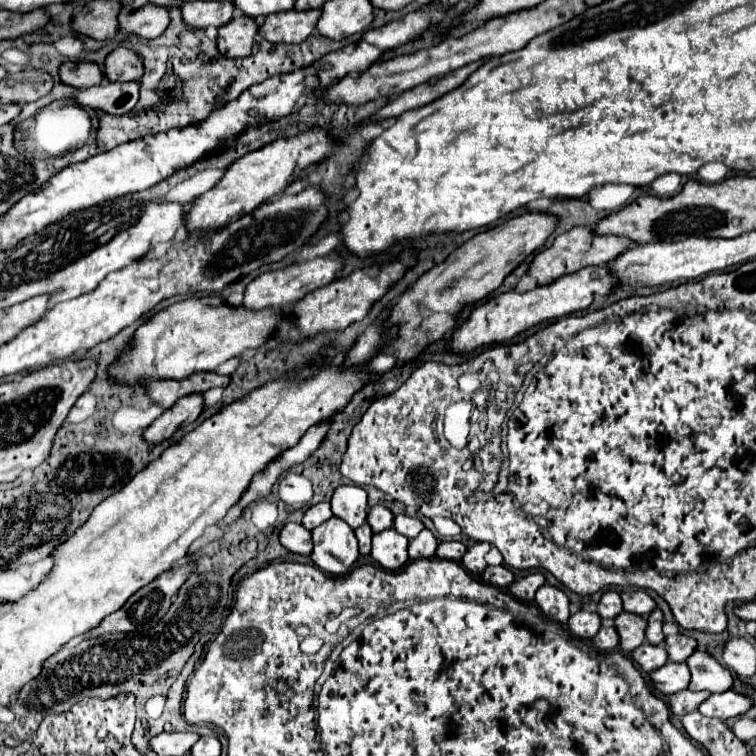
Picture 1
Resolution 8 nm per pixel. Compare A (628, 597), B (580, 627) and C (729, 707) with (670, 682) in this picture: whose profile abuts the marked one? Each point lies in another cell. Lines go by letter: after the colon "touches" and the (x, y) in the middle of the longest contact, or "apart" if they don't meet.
A: apart
B: apart
C: apart

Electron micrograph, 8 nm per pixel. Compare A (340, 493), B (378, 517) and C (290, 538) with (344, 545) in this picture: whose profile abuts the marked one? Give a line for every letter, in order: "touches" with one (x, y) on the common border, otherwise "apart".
A: touches (345, 522)
B: apart
C: touches (312, 542)

